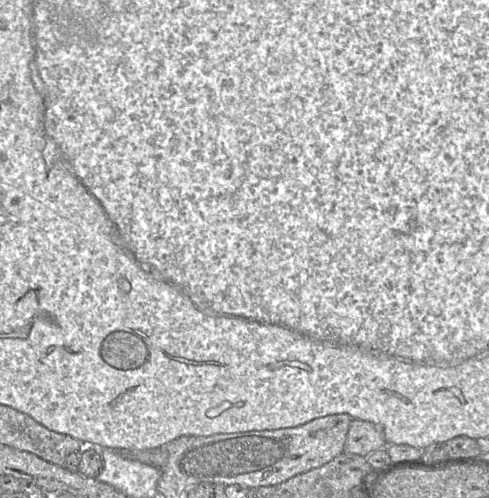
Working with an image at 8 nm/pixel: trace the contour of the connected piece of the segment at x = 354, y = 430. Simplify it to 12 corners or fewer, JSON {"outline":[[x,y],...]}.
{"outline":[[354,419],[343,453],[367,457],[387,446],[382,430]]}

